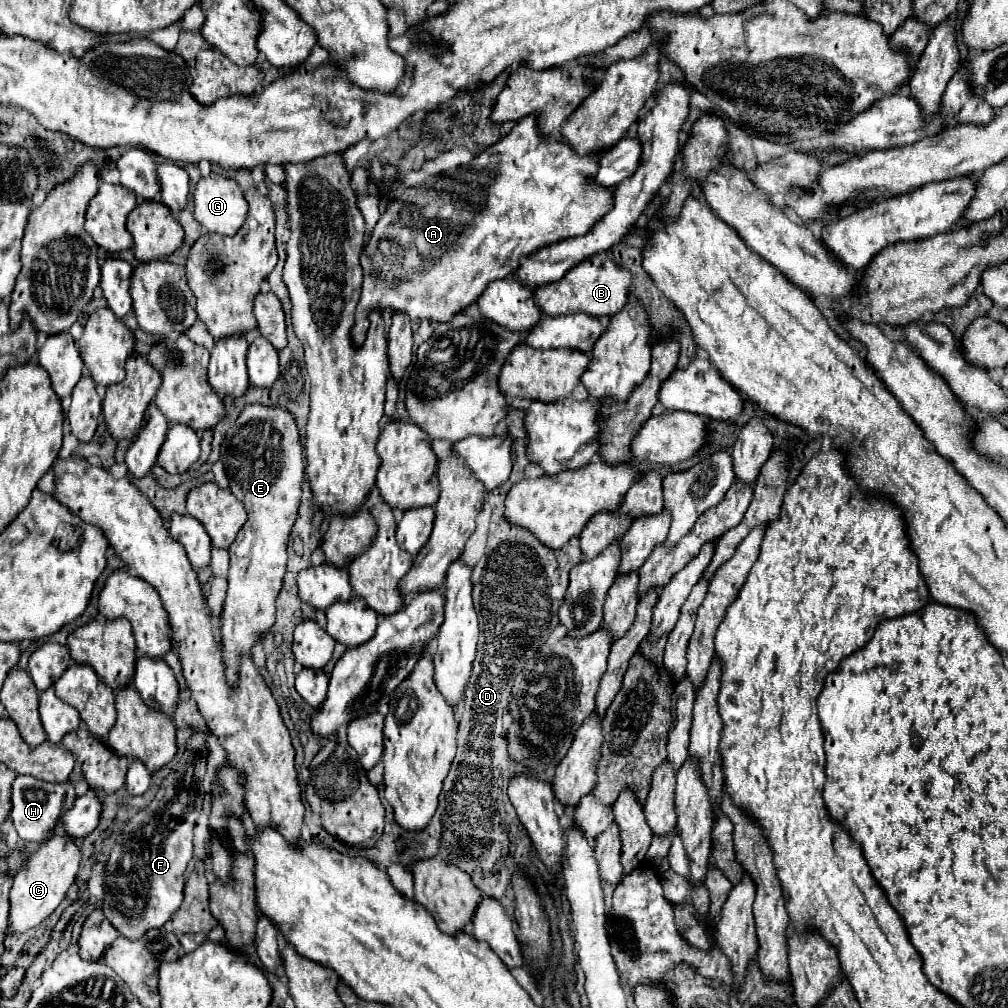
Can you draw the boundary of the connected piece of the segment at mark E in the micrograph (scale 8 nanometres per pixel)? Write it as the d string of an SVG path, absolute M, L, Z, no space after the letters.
M248 405L244 407L244 411L240 413L240 417L236 419L236 423L228 429L226 433L226 439L222 443L222 463L226 467L226 475L230 479L230 491L236 495L238 501L244 503L246 507L246 513L248 513L248 521L244 523L244 527L238 531L238 537L236 541L232 543L232 547L228 549L230 551L230 573L228 573L228 593L226 593L226 601L224 601L224 609L222 609L222 647L224 647L224 665L226 665L226 677L228 681L236 681L236 671L238 671L238 661L236 657L240 653L250 653L252 645L254 645L254 637L256 635L262 635L266 631L272 629L274 625L274 601L280 593L280 587L282 587L282 577L286 573L286 547L288 547L288 541L290 541L290 531L294 527L294 521L298 517L298 507L300 507L300 499L302 499L302 487L304 487L304 459L302 459L302 447L300 447L300 435L298 435L298 427L296 427L296 421L292 417L292 413L288 409L282 409L282 407L264 407L264 405Z

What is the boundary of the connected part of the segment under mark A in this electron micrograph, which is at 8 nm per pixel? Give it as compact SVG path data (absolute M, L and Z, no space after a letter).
M528 115L516 123L506 137L486 147L472 163L440 173L418 187L410 187L386 209L364 247L364 285L356 309L352 339L356 345L364 343L368 331L366 311L372 307L382 311L386 307L392 311L404 311L412 323L420 323L422 319L450 321L454 313L472 305L490 281L508 277L518 267L522 255L588 233L588 229L592 229L592 225L612 209L614 189L604 187L616 187L622 179L636 173L640 167L640 153L640 139L624 137L612 149L604 151L602 157L600 153L580 157L578 153L572 153L572 147L564 145L564 141L544 137L536 127L536 115Z

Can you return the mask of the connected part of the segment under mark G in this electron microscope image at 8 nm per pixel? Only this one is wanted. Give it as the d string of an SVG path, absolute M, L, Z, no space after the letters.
M220 173L202 177L194 193L194 217L210 233L234 235L246 221L248 203L234 179Z

